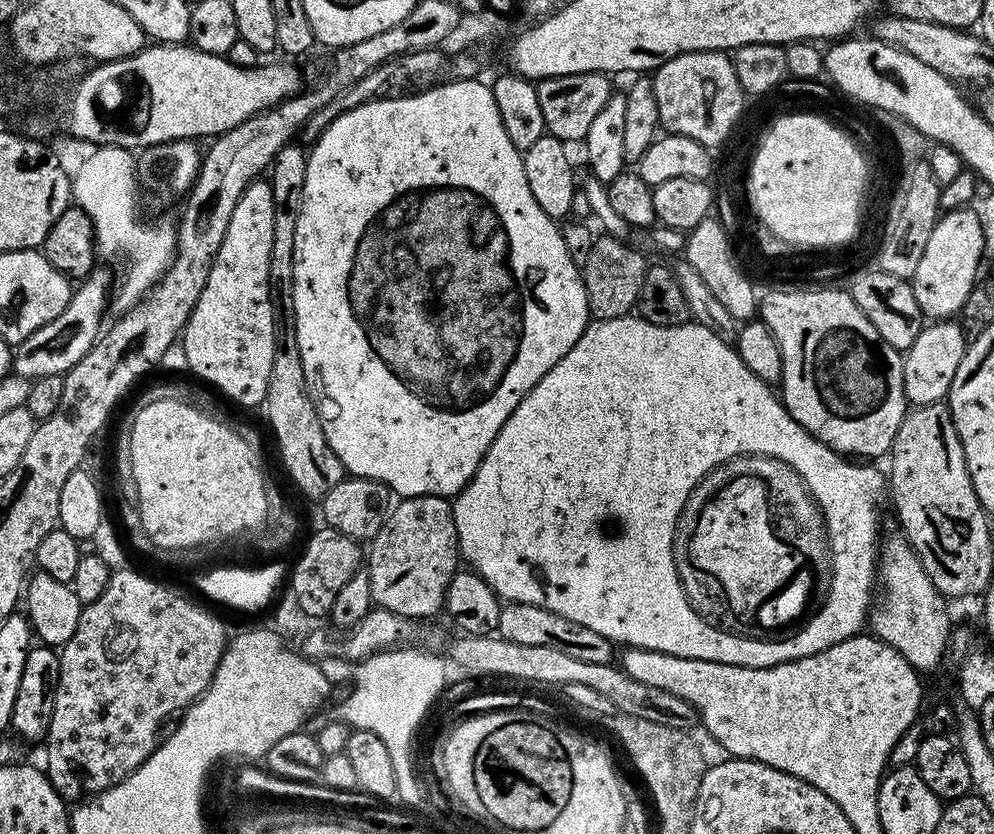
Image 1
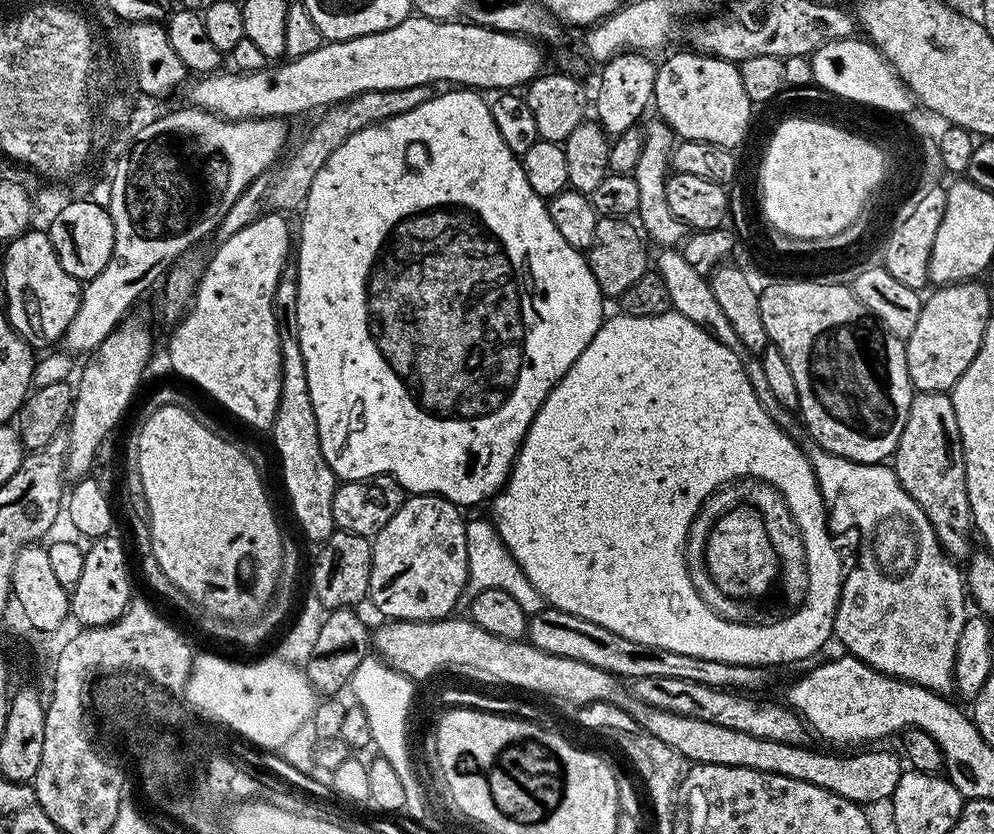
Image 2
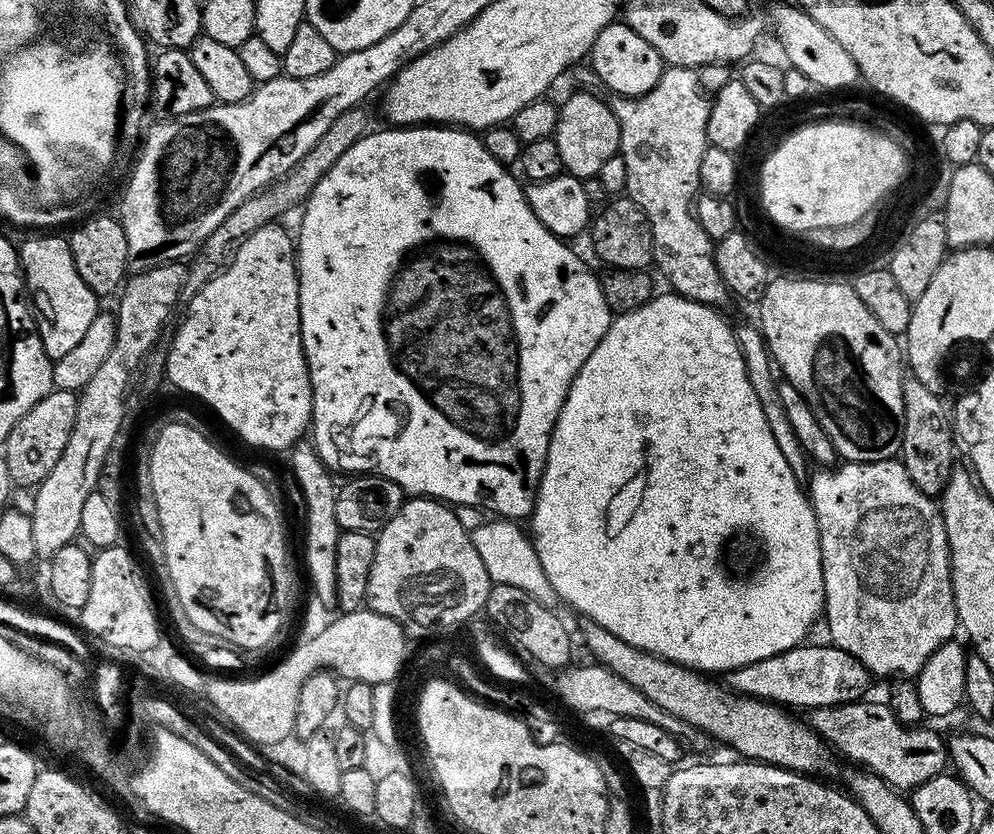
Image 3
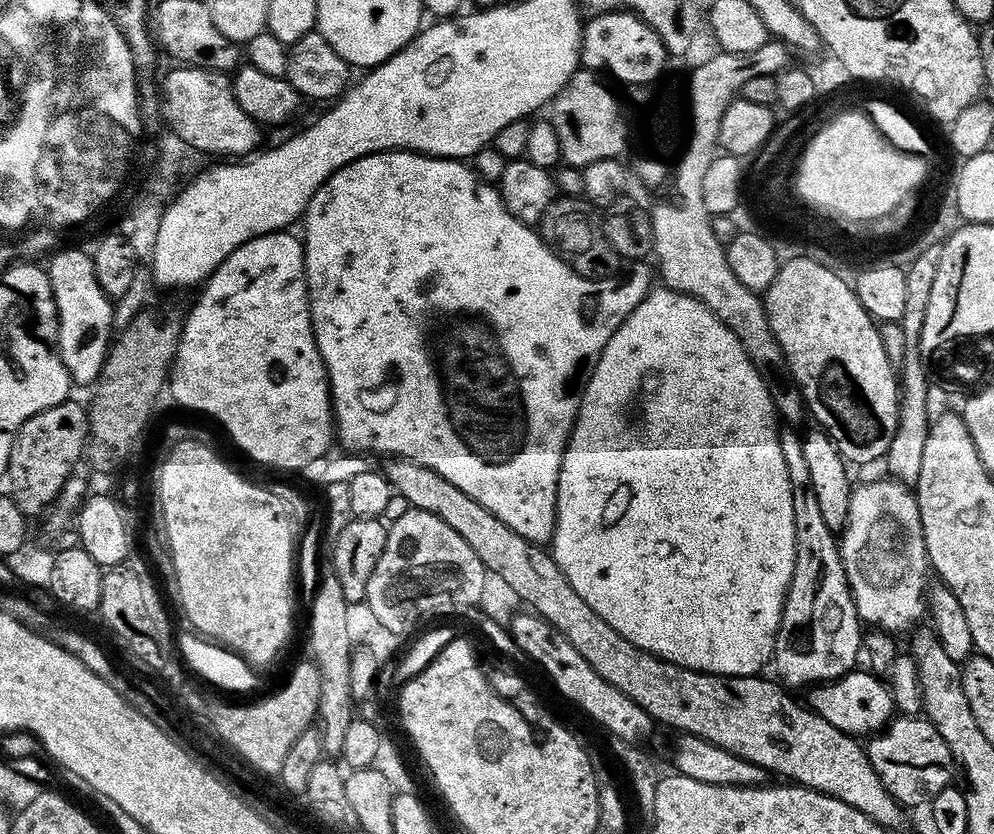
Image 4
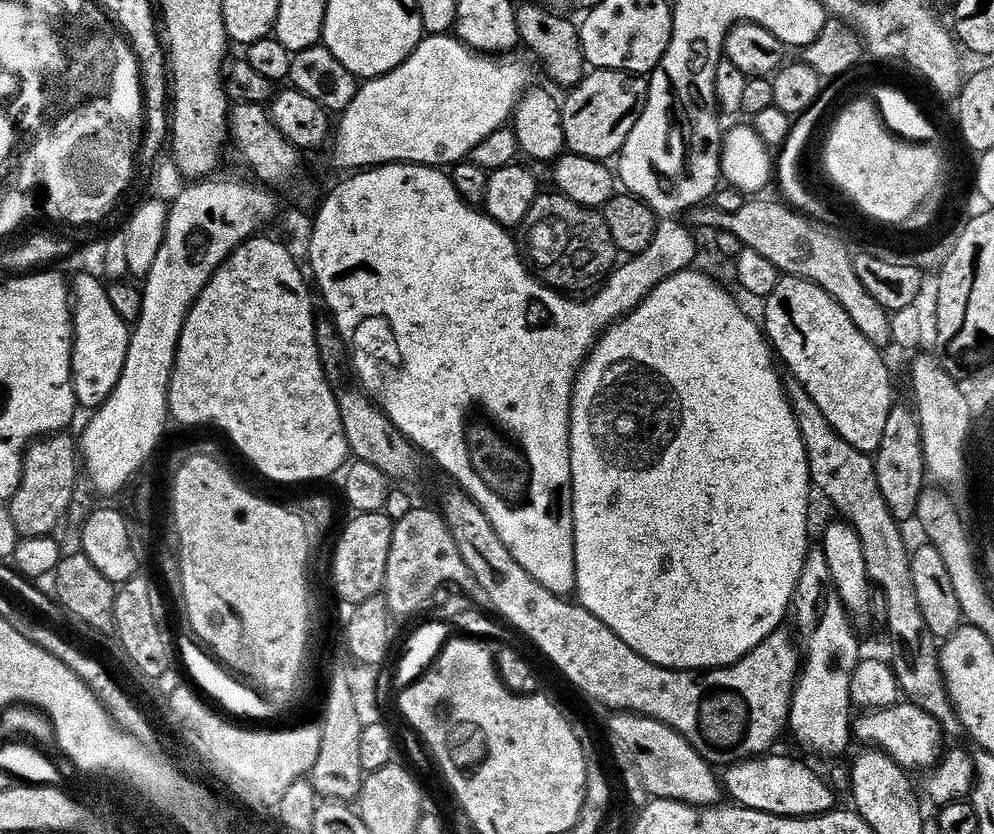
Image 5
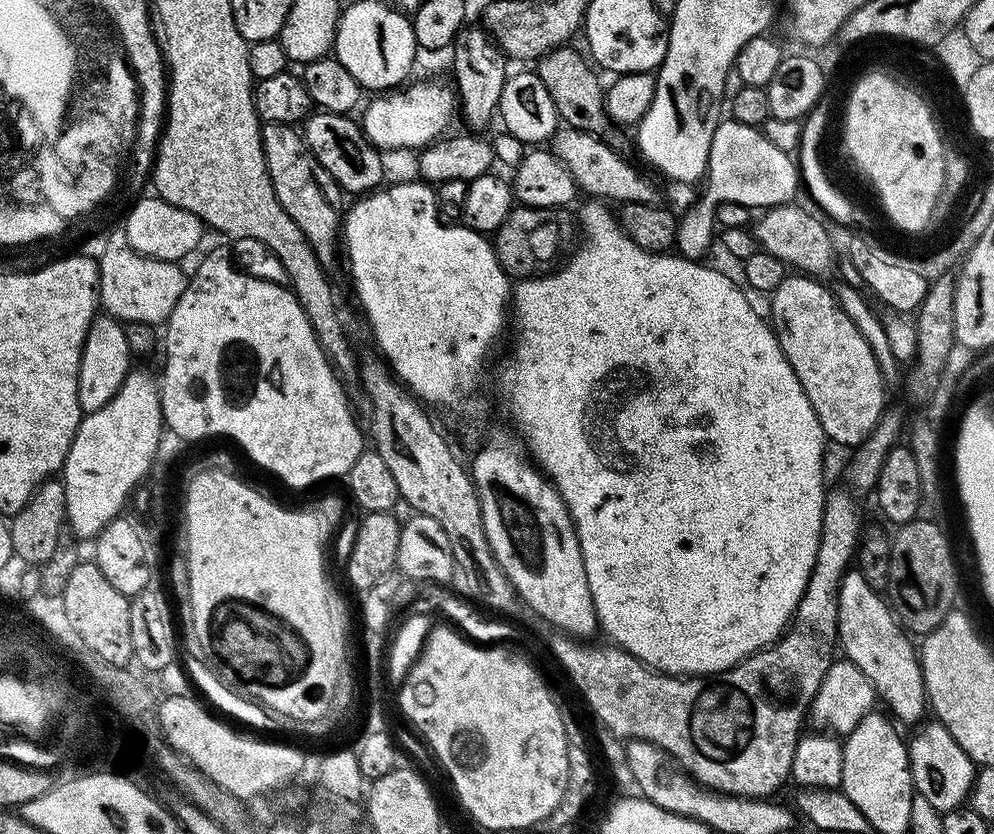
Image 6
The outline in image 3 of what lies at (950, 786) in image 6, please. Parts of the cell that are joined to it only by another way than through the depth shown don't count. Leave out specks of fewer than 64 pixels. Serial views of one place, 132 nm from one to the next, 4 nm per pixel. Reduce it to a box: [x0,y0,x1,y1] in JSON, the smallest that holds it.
[726,643,870,710]

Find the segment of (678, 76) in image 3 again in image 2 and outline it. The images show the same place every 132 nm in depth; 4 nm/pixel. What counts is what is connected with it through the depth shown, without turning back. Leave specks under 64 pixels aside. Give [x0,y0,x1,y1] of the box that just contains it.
[634,118,686,246]

